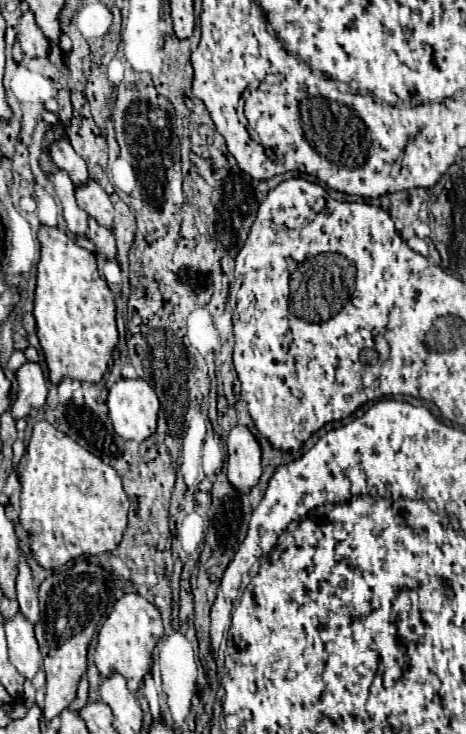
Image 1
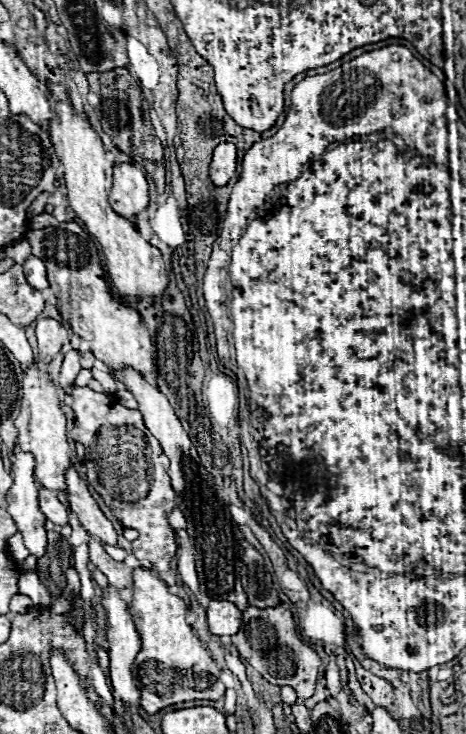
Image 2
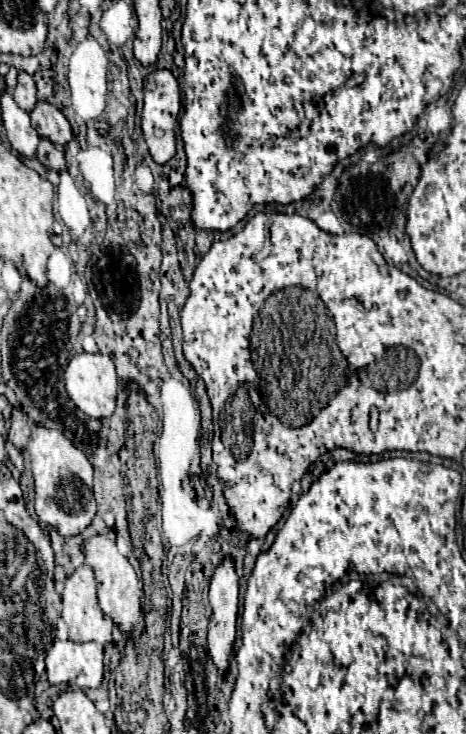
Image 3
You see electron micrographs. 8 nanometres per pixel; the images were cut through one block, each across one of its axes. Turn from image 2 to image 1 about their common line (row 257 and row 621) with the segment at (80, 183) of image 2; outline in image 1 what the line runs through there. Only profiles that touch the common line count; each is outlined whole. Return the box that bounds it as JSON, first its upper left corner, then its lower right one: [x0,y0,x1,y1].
[94,594,164,692]

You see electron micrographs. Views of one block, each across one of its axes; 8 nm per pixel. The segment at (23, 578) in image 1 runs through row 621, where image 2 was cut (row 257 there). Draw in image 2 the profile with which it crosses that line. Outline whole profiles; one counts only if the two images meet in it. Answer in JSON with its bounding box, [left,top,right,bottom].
[22,256,48,290]

